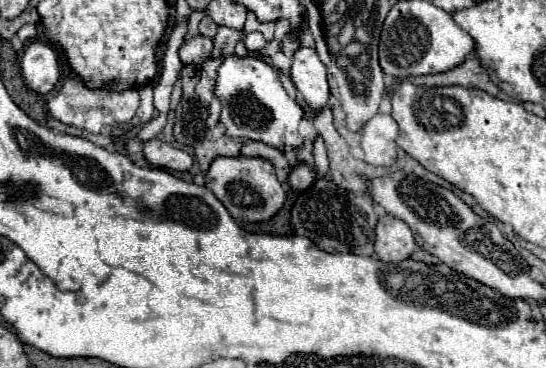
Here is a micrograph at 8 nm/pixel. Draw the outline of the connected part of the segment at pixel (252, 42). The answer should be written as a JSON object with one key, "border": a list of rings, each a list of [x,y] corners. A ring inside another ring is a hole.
{"border":[[[251,32],[251,34],[247,34],[247,38],[245,38],[245,46],[247,46],[247,50],[249,52],[257,52],[257,50],[261,50],[261,48],[265,48],[265,38],[263,38],[263,34],[259,34],[259,32]]]}

